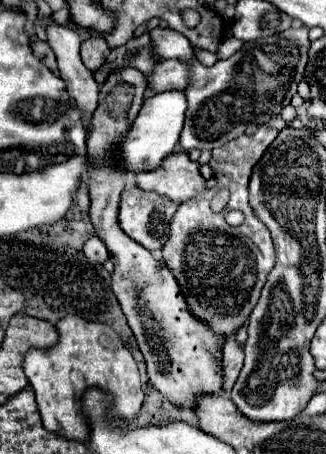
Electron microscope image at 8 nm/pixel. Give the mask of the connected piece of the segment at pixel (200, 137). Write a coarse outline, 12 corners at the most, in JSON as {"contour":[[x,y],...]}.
{"contour":[[307,28],[203,66],[175,30],[155,60],[189,64],[183,150],[213,150],[291,102]]}

